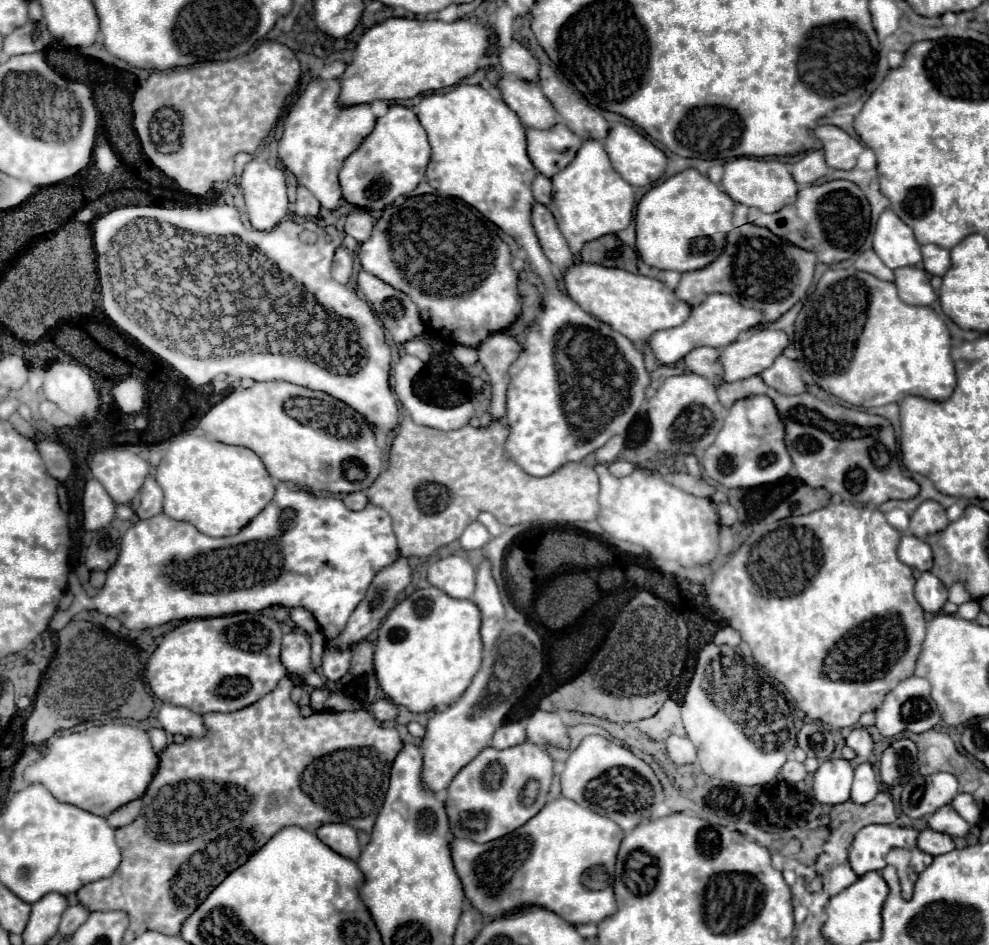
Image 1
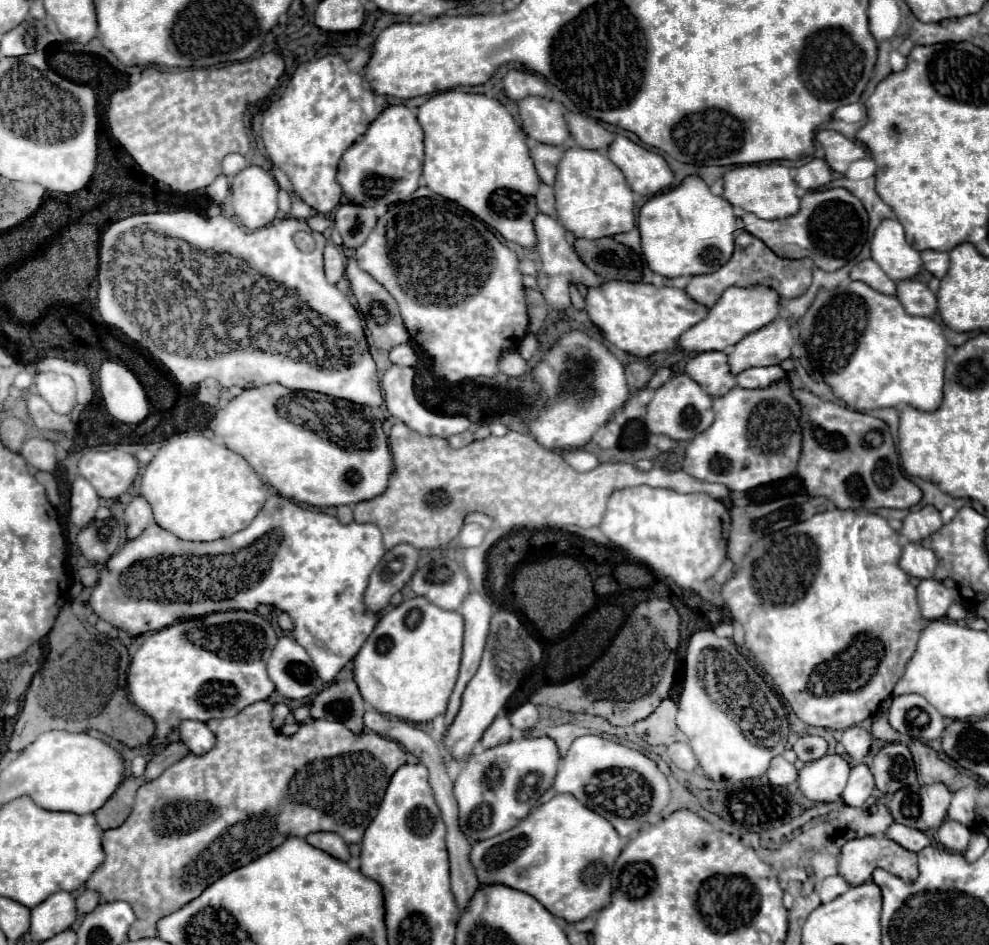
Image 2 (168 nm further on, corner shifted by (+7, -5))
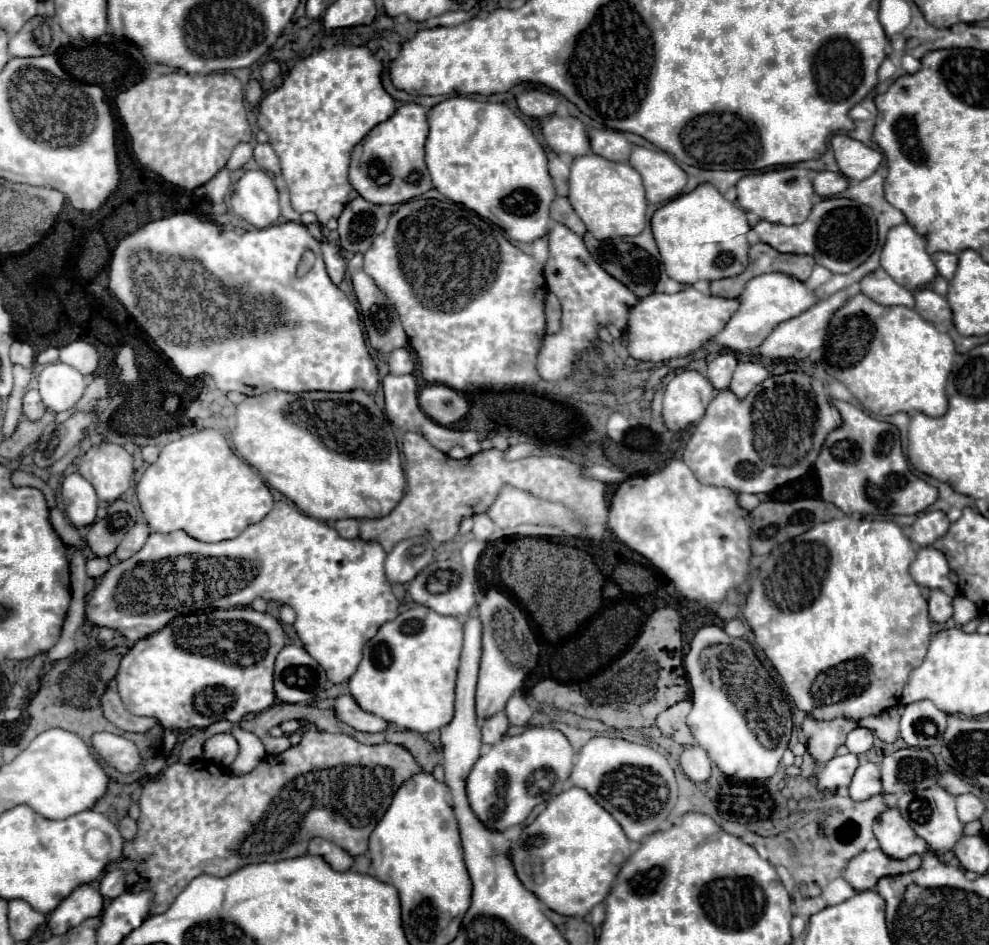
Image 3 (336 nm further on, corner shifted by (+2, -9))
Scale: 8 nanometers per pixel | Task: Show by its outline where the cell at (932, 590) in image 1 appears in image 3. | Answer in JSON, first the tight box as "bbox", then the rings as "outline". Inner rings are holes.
{"bbox":[930,589,952,623],"outline":[[[932,589],[930,599],[930,619],[936,623],[946,623],[952,617],[952,597],[946,595],[942,589]]]}

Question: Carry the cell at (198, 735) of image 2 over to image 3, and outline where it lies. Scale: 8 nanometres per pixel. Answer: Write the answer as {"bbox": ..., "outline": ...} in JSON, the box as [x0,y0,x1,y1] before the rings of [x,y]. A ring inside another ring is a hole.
{"bbox":[204,733,238,767],"outline":[[[218,733],[206,739],[204,743],[204,759],[218,763],[220,767],[230,767],[230,763],[238,755],[238,743],[230,733]]]}

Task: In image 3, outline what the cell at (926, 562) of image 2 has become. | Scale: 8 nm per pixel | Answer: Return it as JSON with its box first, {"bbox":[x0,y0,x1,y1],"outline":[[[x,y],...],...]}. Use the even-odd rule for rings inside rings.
{"bbox":[910,547,958,595],"outline":[[[922,547],[916,553],[914,563],[910,565],[910,575],[914,577],[914,581],[918,585],[924,585],[928,589],[942,589],[948,595],[956,595],[958,589],[954,583],[950,583],[948,579],[948,563],[942,551],[934,549],[934,547]]]}

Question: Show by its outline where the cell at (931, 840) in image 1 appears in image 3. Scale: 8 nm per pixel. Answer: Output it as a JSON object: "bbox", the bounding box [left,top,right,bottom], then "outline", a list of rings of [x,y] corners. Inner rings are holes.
{"bbox":[874,809,928,859],"outline":[[[886,809],[874,821],[874,835],[880,841],[880,849],[894,859],[906,859],[914,853],[922,855],[928,849],[926,841],[910,829],[896,809]]]}

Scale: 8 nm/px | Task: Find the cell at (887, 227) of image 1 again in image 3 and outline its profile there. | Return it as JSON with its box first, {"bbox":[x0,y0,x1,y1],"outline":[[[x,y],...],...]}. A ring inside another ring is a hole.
{"bbox":[880,223,936,291],"outline":[[[908,223],[890,229],[880,253],[880,267],[898,285],[916,291],[936,277],[936,267],[926,253],[926,241]]]}

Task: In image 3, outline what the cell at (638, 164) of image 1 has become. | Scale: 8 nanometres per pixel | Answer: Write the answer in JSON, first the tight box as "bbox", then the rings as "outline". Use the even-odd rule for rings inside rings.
{"bbox":[628,147,686,203],"outline":[[[634,147],[628,161],[644,181],[646,199],[650,203],[664,203],[682,193],[686,185],[686,173],[680,165],[664,151],[646,147]]]}

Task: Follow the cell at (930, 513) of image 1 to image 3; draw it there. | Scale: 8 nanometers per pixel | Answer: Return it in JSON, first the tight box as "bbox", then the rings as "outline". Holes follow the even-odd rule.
{"bbox":[910,511,950,547],"outline":[[[926,511],[926,513],[918,513],[916,521],[912,525],[912,533],[910,533],[910,541],[926,547],[932,545],[936,539],[940,539],[942,535],[946,535],[950,527],[950,521],[946,517],[946,513],[942,511]]]}

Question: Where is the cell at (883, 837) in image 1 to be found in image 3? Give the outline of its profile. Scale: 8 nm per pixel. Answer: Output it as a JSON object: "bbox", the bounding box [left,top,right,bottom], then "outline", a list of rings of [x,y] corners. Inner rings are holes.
{"bbox":[842,849,920,891],"outline":[[[874,849],[874,851],[862,851],[856,857],[852,857],[846,869],[842,871],[842,877],[856,891],[868,891],[876,887],[880,877],[910,873],[916,871],[918,867],[920,867],[920,855],[910,855],[908,859],[894,859],[888,857],[882,849]]]}

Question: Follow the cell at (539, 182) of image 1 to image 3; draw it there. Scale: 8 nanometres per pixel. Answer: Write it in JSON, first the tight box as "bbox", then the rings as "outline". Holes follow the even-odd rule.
{"bbox":[550,197,586,235],"outline":[[[556,197],[550,205],[550,217],[562,225],[566,225],[570,231],[578,233],[578,235],[584,235],[586,233],[586,227],[584,223],[578,219],[578,215],[574,213],[572,205],[568,203],[566,197]]]}

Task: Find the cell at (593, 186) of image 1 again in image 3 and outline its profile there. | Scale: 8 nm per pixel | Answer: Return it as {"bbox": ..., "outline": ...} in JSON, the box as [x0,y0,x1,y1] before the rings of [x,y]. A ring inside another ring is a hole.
{"bbox":[570,153,646,239],"outline":[[[588,153],[574,157],[570,167],[570,205],[584,221],[586,229],[598,239],[632,237],[646,227],[646,197],[642,177],[628,163],[614,163]]]}

